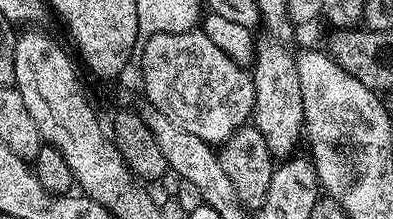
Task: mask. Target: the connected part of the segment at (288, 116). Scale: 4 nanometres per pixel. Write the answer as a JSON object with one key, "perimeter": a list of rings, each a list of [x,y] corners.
{"perimeter":[[[278,39],[257,40],[252,64],[254,80],[252,126],[262,134],[271,156],[274,157],[289,156],[297,148],[294,146],[297,145],[298,139],[300,143],[300,136],[304,131],[300,79],[294,68],[294,56],[295,52],[289,51]]]}

